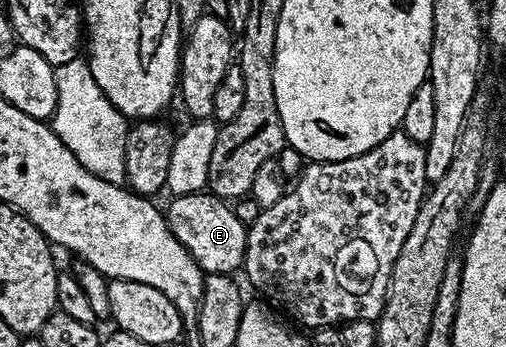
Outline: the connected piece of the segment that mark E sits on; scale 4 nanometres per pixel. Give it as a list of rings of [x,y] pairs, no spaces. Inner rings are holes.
[[[201,190],[195,193],[187,193],[186,196],[172,196],[168,200],[169,208],[164,208],[163,214],[171,233],[191,253],[191,257],[200,265],[205,275],[233,275],[242,270],[245,261],[245,248],[249,246],[249,237],[247,234],[246,220],[241,220],[235,212],[232,211],[230,204],[224,199],[220,199],[208,190]]]

